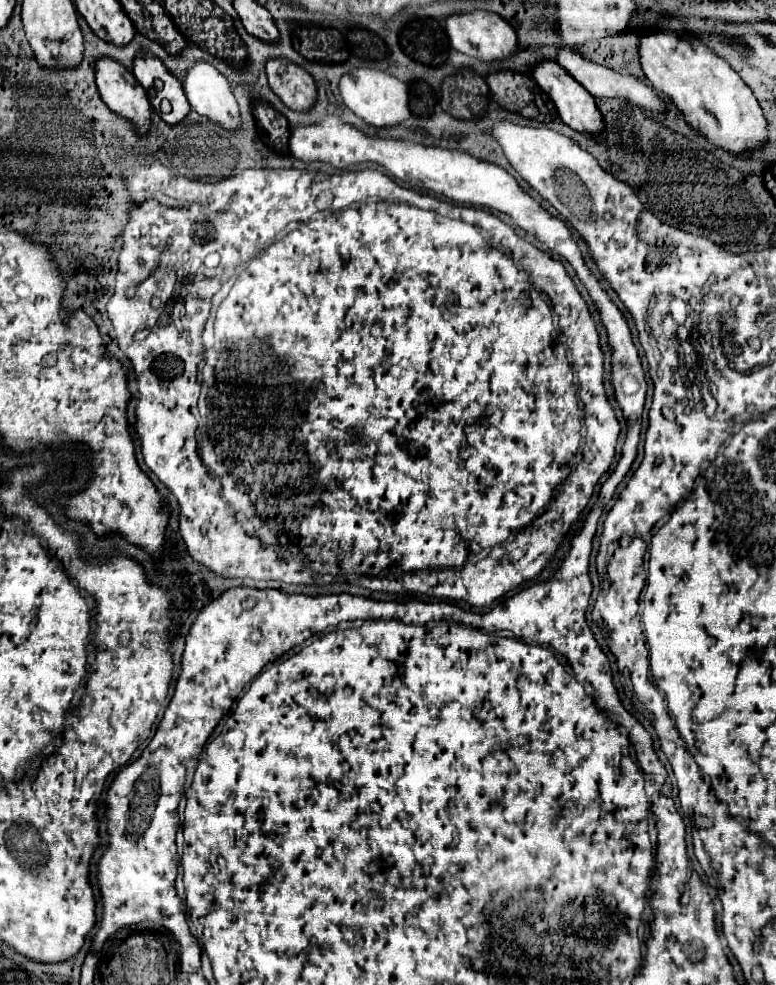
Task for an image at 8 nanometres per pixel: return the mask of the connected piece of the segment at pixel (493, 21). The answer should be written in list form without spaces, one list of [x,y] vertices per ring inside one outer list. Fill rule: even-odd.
[[[474,11],[474,13],[466,13],[466,15],[452,15],[446,19],[446,31],[448,31],[450,43],[456,51],[470,55],[470,57],[476,57],[484,63],[504,61],[518,51],[516,31],[496,13]]]

